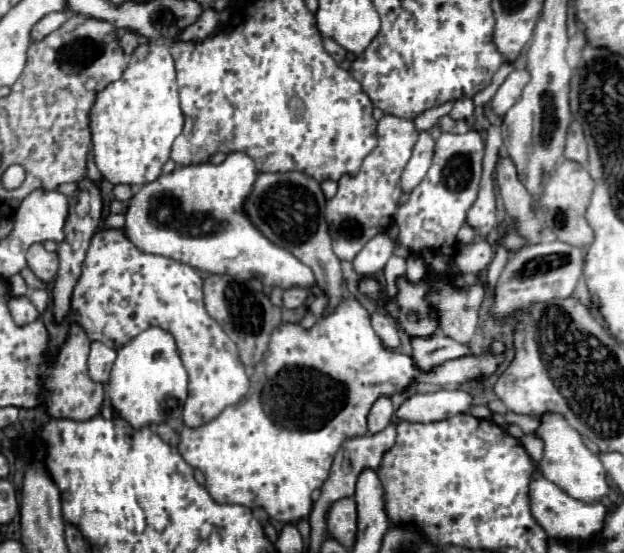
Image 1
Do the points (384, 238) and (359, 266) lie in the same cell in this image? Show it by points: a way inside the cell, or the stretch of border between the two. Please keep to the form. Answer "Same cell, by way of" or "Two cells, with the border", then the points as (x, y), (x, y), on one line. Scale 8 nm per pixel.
Same cell, by way of (381, 260)

